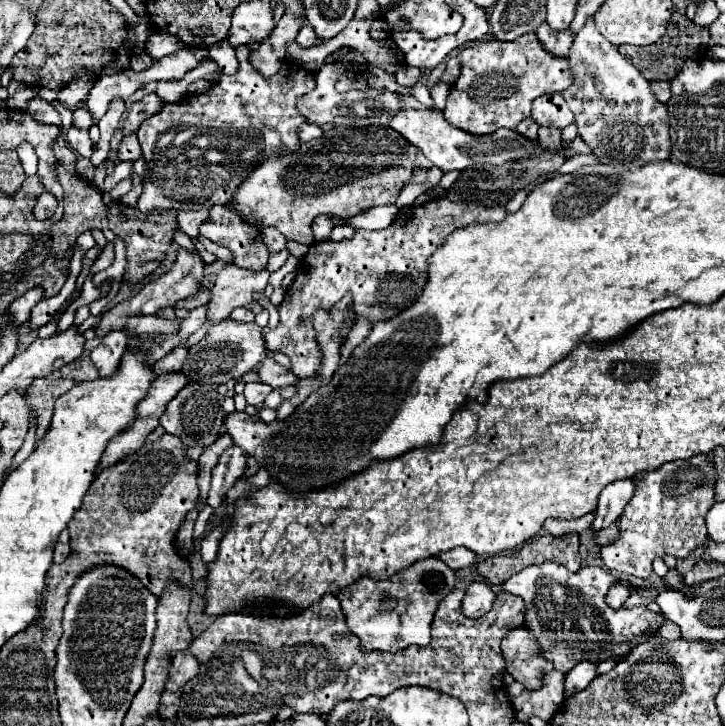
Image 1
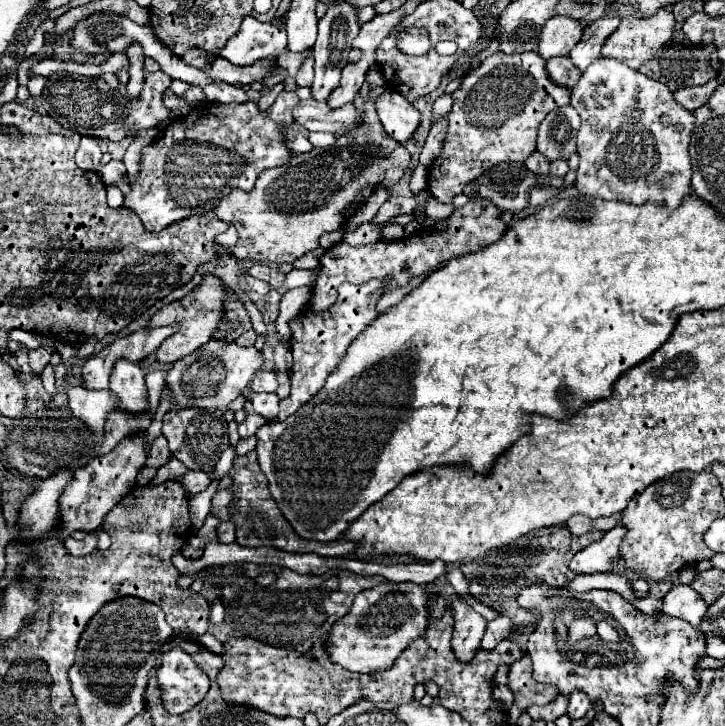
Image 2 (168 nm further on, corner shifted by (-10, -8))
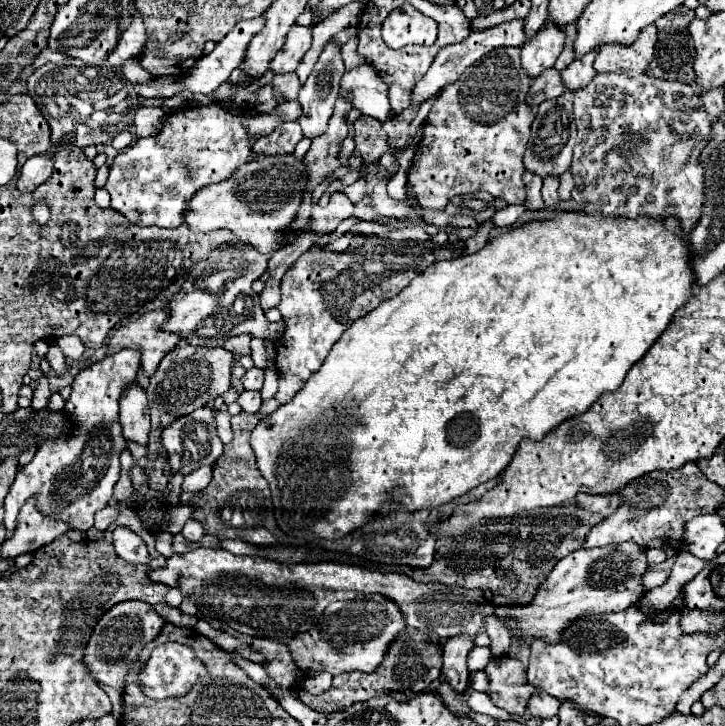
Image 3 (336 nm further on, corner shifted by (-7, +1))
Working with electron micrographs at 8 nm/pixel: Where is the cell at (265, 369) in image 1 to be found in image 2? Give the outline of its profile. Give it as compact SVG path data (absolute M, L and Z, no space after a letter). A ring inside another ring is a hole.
M260 371L260 373L256 373L256 377L252 379L250 389L252 389L252 391L266 391L266 393L274 393L274 391L278 389L276 371Z

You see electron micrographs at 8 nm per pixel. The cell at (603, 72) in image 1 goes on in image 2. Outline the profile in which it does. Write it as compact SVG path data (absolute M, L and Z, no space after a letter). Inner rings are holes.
M598 57L574 85L570 103L582 117L582 125L576 135L580 153L576 185L584 195L618 199L636 205L644 201L658 201L670 209L680 205L682 197L690 193L692 165L688 143L694 129L694 117L688 109L674 101L672 91L666 85L642 75L636 69L630 69L622 61L612 57Z

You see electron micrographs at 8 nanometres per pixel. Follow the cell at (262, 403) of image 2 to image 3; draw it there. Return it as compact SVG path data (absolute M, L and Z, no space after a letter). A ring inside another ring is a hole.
M241 392L237 404L243 412L257 412L261 408L261 394L259 392Z

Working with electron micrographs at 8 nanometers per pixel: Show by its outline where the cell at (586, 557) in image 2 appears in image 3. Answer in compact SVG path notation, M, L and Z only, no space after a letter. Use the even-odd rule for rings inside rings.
M611 544L611 546L601 546L601 548L581 548L577 552L571 552L563 560L557 562L557 566L551 570L547 580L539 586L535 598L525 604L525 606L497 606L495 614L497 618L509 626L509 630L525 642L527 638L531 640L543 640L547 644L557 644L561 642L563 632L579 618L587 618L591 614L605 614L605 612L621 612L627 610L629 606L637 604L641 596L645 594L643 588L643 576L649 570L645 550L639 548L637 544Z

